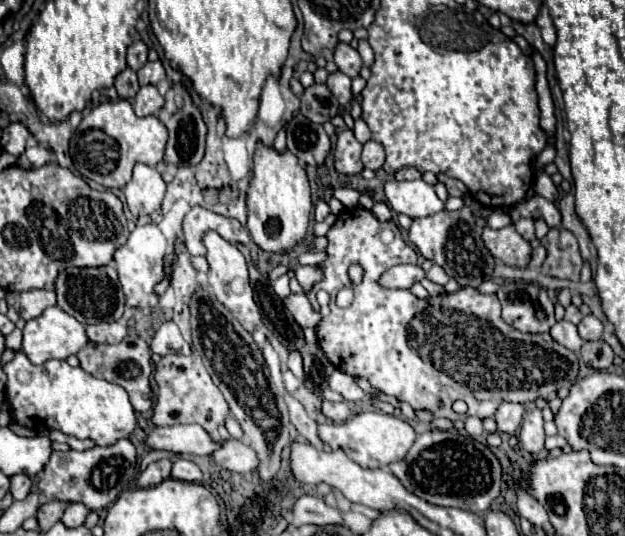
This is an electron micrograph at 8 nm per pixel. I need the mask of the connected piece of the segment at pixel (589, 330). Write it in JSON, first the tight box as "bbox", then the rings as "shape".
{"bbox":[579,314,603,340],"shape":[[[589,314],[589,316],[585,316],[581,320],[581,324],[579,324],[579,336],[583,340],[599,340],[601,334],[603,334],[603,324],[593,314]]]}

